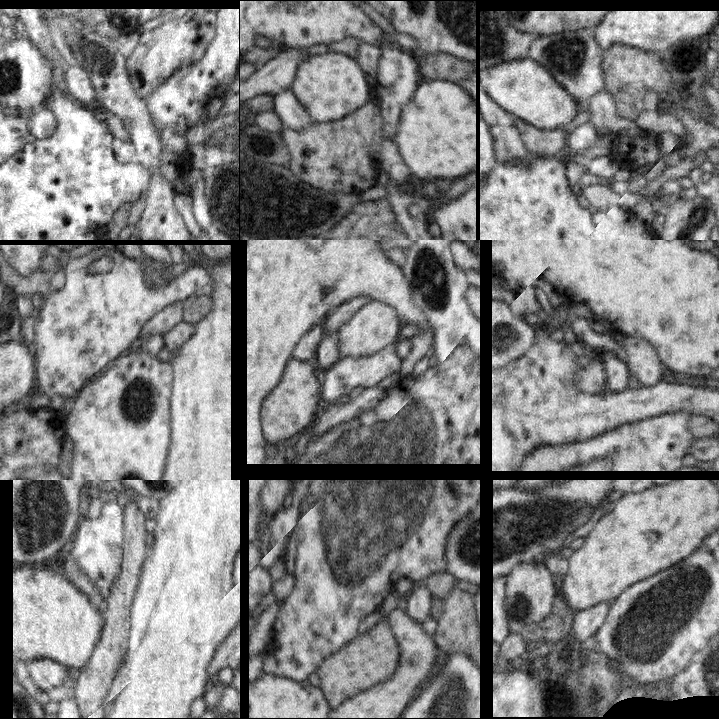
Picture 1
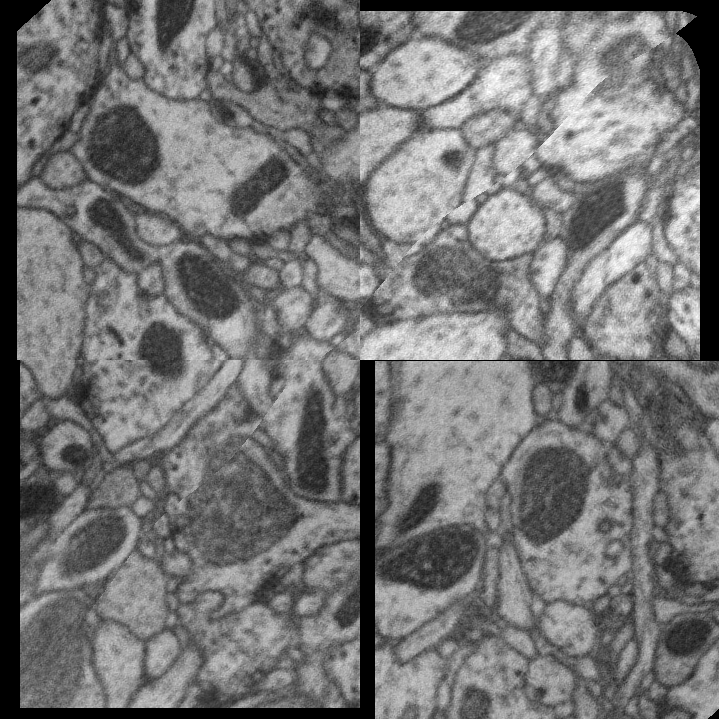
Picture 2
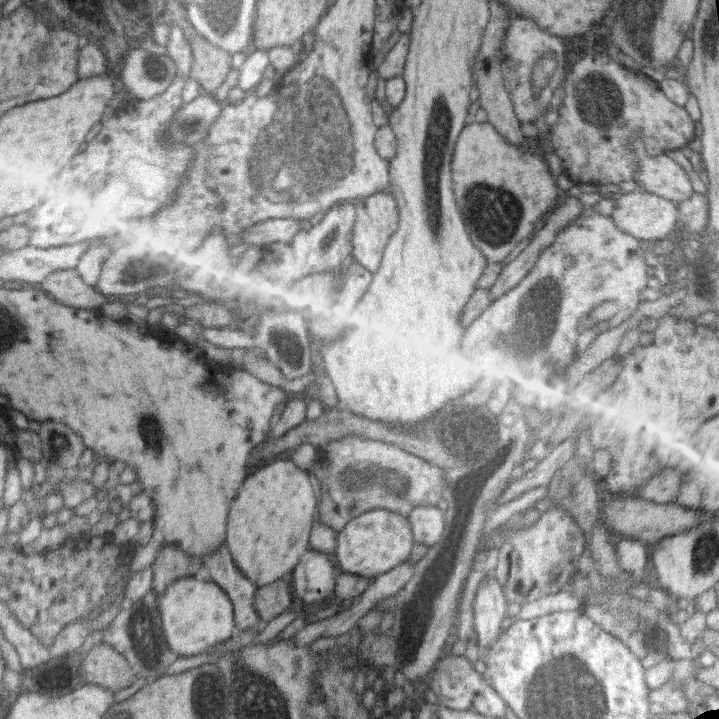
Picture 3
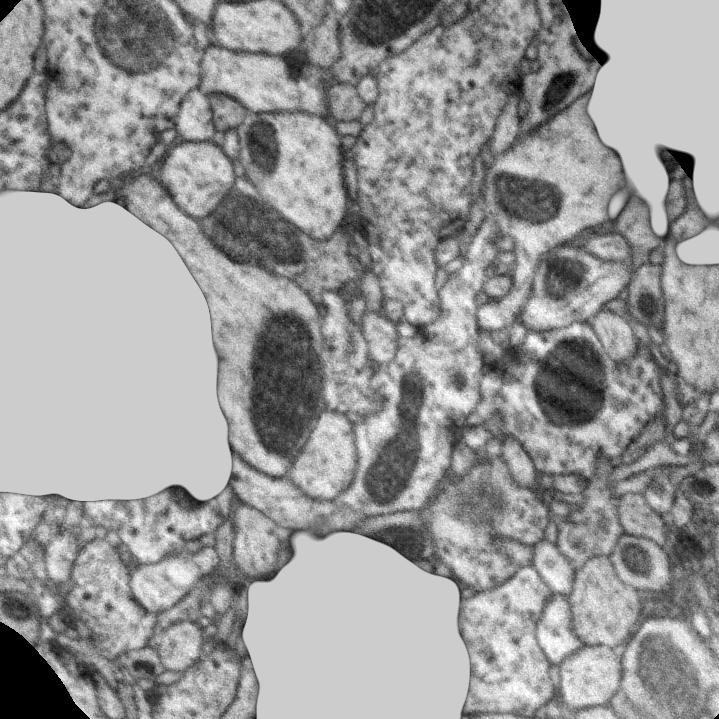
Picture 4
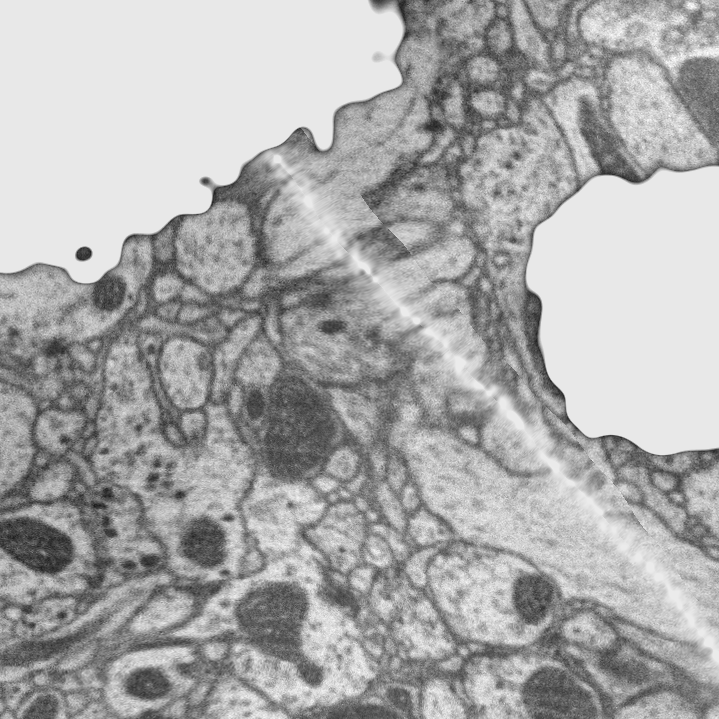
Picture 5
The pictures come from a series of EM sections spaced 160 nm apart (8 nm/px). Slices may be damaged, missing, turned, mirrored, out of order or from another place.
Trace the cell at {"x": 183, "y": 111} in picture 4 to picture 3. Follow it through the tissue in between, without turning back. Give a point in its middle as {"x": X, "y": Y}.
{"x": 312, "y": 578}

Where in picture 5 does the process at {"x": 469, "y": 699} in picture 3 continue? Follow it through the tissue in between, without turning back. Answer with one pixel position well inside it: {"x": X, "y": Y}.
{"x": 57, "y": 432}

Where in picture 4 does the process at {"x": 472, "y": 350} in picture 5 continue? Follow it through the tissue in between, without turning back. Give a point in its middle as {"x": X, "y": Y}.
{"x": 380, "y": 335}

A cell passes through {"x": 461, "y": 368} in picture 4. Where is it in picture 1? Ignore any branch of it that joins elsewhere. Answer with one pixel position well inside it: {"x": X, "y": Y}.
{"x": 347, "y": 373}

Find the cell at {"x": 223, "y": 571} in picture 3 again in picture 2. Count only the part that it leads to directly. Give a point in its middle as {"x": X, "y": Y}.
{"x": 498, "y": 88}

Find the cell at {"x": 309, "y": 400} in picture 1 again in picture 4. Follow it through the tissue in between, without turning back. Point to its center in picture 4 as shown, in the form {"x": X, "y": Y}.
{"x": 326, "y": 465}

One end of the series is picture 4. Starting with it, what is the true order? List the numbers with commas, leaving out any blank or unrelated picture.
4, 2, 3, 1, 5

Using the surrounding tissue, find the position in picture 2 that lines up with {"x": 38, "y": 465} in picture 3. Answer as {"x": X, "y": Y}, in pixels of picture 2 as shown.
{"x": 218, "y": 77}

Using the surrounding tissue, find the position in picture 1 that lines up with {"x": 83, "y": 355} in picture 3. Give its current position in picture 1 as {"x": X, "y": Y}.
{"x": 643, "y": 300}

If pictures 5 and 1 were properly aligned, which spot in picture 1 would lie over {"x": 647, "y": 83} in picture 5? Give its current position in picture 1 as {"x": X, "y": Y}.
{"x": 680, "y": 523}

